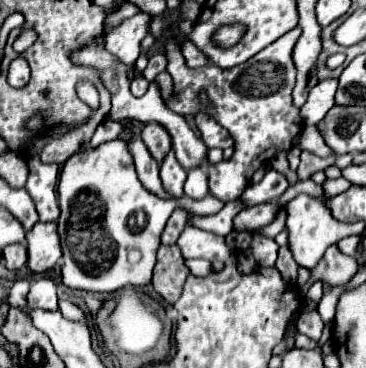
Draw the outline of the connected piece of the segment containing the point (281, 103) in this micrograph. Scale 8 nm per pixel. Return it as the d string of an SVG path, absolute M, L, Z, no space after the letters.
M301 26L289 30L287 34L277 38L277 42L269 44L265 50L255 54L249 62L243 62L231 70L221 70L217 66L201 66L197 70L191 70L185 66L185 60L181 56L175 38L165 40L169 58L167 72L173 78L173 94L169 100L165 100L165 106L177 114L193 116L195 108L199 108L197 94L201 88L205 88L213 104L213 116L235 138L235 154L231 160L223 160L211 166L206 158L201 165L209 170L211 194L223 202L239 198L239 194L247 188L255 170L265 162L273 160L277 150L289 144L291 138L295 138L295 134L299 134L301 130L299 108L295 108L291 102L291 90L295 86L295 66L291 52L299 34Z

